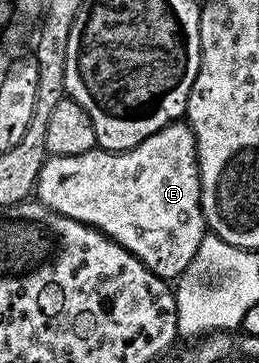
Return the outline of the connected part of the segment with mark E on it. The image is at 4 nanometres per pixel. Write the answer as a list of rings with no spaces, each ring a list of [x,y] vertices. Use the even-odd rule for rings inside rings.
[[[182,119],[173,121],[171,125],[165,125],[163,129],[156,131],[156,135],[148,135],[148,139],[144,139],[136,147],[132,147],[131,149],[111,151],[101,147],[95,147],[95,149],[88,151],[84,155],[47,156],[46,162],[43,163],[42,170],[38,176],[36,197],[37,200],[41,201],[43,205],[47,205],[52,211],[56,211],[68,219],[76,219],[80,223],[91,225],[94,229],[99,229],[105,237],[110,237],[116,243],[120,243],[120,247],[124,247],[129,253],[136,255],[136,259],[140,259],[140,263],[144,263],[144,267],[151,269],[156,276],[167,279],[177,279],[190,268],[190,264],[200,247],[200,243],[208,235],[206,220],[202,214],[202,192],[200,191],[200,175],[198,174],[198,148],[196,147],[196,139],[189,124]]]

